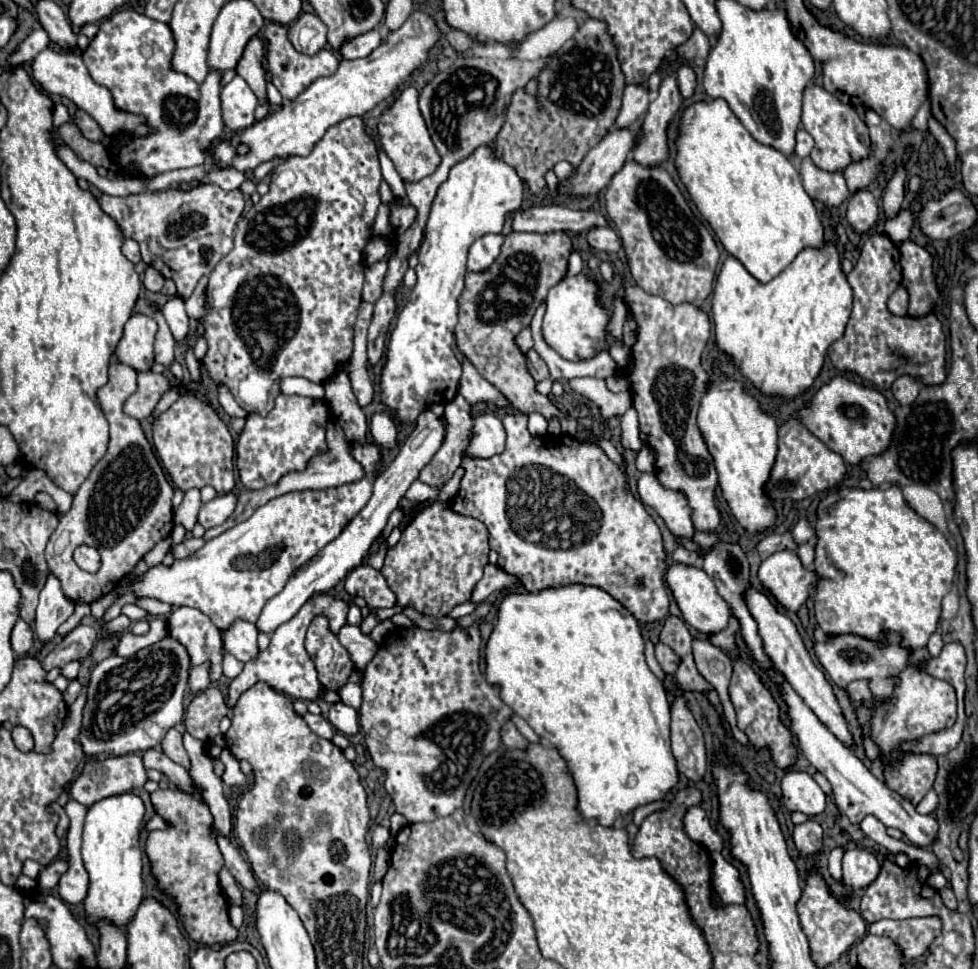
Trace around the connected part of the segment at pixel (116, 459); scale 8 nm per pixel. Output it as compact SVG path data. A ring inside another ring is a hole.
M112 361L108 369L108 383L98 389L96 397L110 423L110 443L104 457L94 465L88 479L72 497L72 507L60 513L48 493L36 493L34 503L56 513L60 525L52 533L46 547L46 561L50 571L60 579L64 595L74 603L94 603L116 589L116 585L136 567L136 563L162 539L172 533L172 495L170 485L158 457L152 451L138 419L122 411L124 401L136 391L136 371L120 361ZM78 545L94 545L102 555L98 573L86 573L74 563L74 549Z

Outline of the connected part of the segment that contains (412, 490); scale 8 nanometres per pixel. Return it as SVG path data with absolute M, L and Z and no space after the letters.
M414 481L405 494L410 501L420 503L420 501L428 501L428 499L436 499L440 495L438 487L432 487L422 483L421 481Z

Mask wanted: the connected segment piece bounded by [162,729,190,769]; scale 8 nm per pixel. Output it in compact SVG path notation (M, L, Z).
M170 729L166 733L166 737L162 739L162 751L166 751L166 755L170 757L174 762L184 765L186 769L190 767L190 759L186 755L186 749L184 749L182 733L176 731L176 729Z

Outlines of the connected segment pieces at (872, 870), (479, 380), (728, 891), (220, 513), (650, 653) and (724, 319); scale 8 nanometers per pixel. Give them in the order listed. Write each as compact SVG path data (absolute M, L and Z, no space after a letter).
M848 849L842 859L842 871L844 871L842 883L850 891L862 891L878 877L880 863L876 855L866 849Z
M464 357L462 359L462 377L460 377L460 383L458 383L458 393L462 393L466 397L468 403L476 405L476 403L496 403L498 407L506 407L508 401L506 397L494 387L490 385L476 369L474 365Z
M718 851L710 853L712 861L712 879L714 881L714 891L722 897L724 903L744 903L744 887L738 877L738 869L732 867Z
M232 491L230 493L224 493L224 495L216 495L212 501L204 503L200 507L198 523L202 523L206 529L216 527L216 525L222 525L234 513L236 501L238 501L238 497Z
M646 641L646 663L648 663L650 671L652 671L660 681L666 679L666 673L662 671L662 667L658 665L658 661L656 661L656 657L654 657L654 645L652 645L652 641Z
M824 241L822 247L806 247L796 259L772 281L760 283L746 267L728 257L716 277L712 295L712 319L716 325L716 343L728 353L742 373L760 387L766 395L800 395L804 393L820 373L826 357L826 349L842 337L852 311L852 289L840 265L840 251L834 241Z

